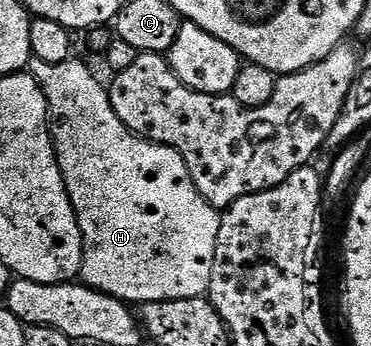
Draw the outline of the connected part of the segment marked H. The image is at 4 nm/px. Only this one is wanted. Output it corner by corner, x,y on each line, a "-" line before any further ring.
72,60
54,66
53,64
32,61
29,70
30,73
35,75
35,79
43,89
44,96
47,97
47,112
50,121
53,123
55,155
61,168
61,176
65,180
65,188
69,192
69,200
75,209
77,224
81,228
81,236
83,237
82,285
90,286
93,290
100,290
103,294
108,294
114,298
122,298
128,304
177,301
181,294
184,298
204,297
211,288
211,273
213,272
213,260
217,252
217,232
219,231
221,214
214,206
204,200
201,192
193,184
193,180
189,176
189,168
183,157
173,148
162,146
156,142
149,142
145,138
139,138
132,130
125,128
125,124
121,124
117,112
113,112
108,87
104,83
103,86
99,83
98,76
85,63

